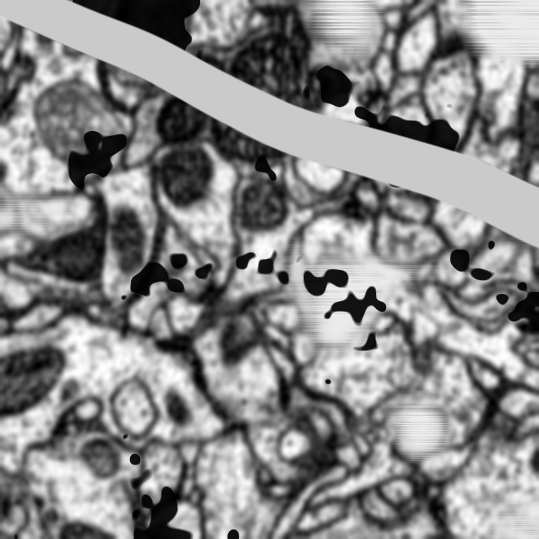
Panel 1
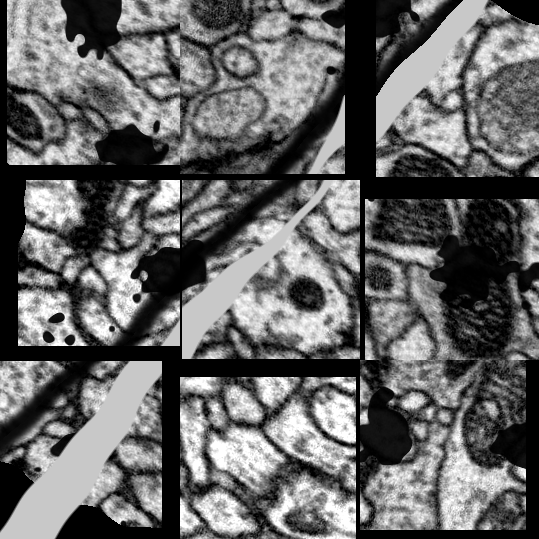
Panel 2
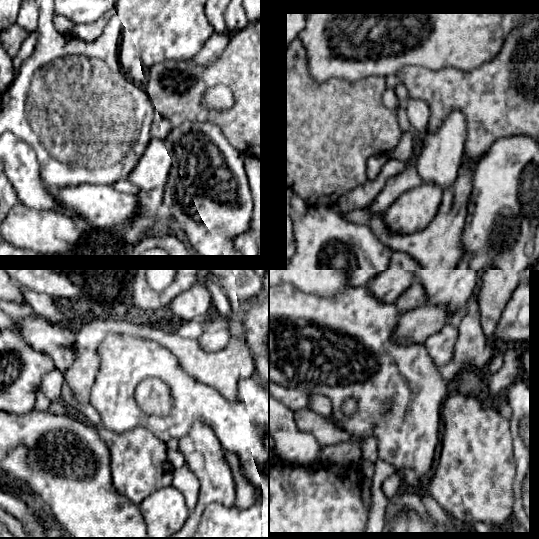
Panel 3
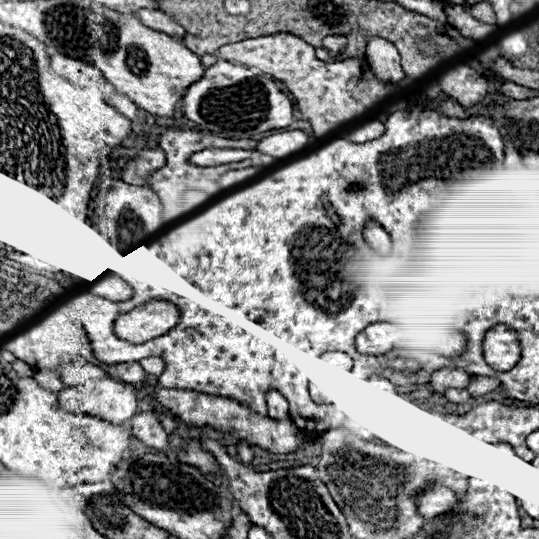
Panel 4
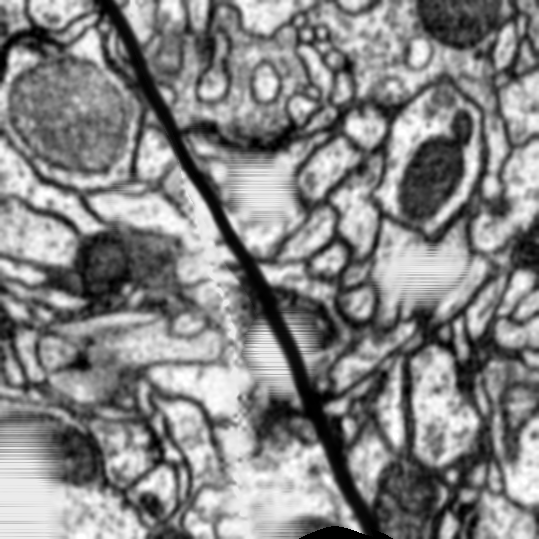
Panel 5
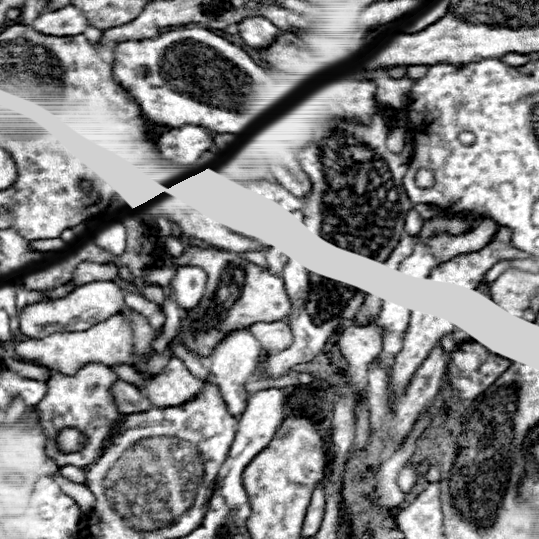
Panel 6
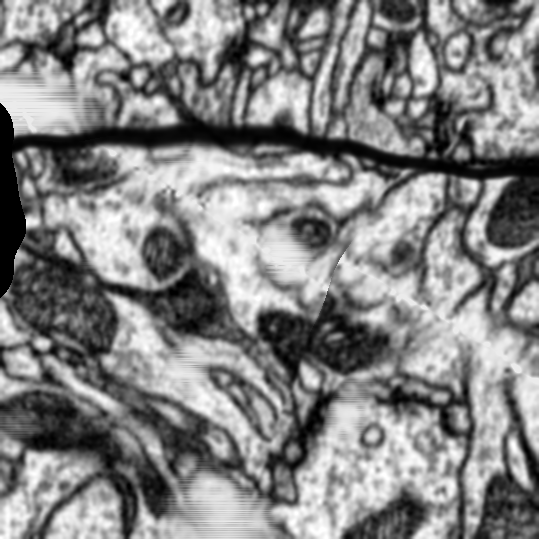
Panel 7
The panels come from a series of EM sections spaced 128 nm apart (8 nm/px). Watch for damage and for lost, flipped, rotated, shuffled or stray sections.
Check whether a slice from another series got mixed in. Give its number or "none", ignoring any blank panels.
4

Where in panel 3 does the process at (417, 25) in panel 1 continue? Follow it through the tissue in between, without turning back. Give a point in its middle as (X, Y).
(443, 152)

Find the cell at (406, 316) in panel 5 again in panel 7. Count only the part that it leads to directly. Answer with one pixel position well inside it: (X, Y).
(504, 277)

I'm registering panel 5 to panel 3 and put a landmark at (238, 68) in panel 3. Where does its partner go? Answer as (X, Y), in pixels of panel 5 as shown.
(177, 55)

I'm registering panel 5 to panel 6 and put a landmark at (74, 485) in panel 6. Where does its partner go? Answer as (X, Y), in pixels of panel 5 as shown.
(92, 39)

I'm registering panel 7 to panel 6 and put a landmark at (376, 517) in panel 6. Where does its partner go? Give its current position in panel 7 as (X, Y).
(59, 320)

